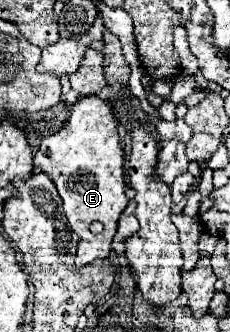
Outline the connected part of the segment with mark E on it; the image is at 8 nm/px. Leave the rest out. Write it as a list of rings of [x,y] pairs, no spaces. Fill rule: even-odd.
[[[96,94],[78,98],[78,102],[70,106],[70,118],[66,126],[42,140],[34,156],[34,170],[44,172],[56,184],[64,202],[64,214],[72,230],[80,236],[76,266],[86,266],[94,260],[108,258],[110,244],[118,228],[118,218],[128,204],[124,194],[124,150],[120,148],[118,122],[108,102]],[[94,220],[104,224],[102,234],[90,232],[90,224]]]

